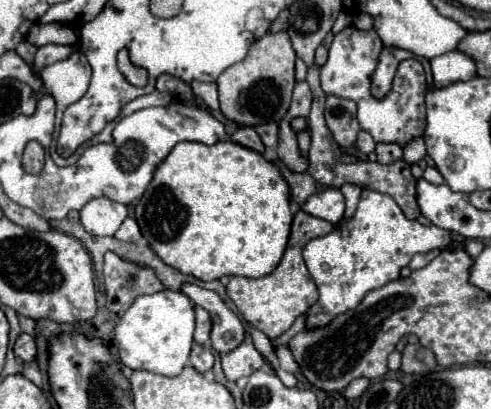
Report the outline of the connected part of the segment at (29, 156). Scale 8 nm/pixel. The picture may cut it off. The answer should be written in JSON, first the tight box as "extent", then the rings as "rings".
{"extent":[22,144,44,174],"rings":[[[28,144],[22,158],[22,168],[28,174],[40,174],[44,168],[44,148],[40,144]]]}

